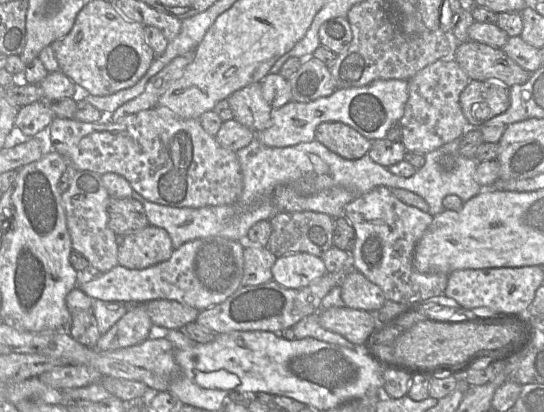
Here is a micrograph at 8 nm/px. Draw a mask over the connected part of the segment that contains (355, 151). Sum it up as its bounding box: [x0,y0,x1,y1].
[315,121,373,160]

